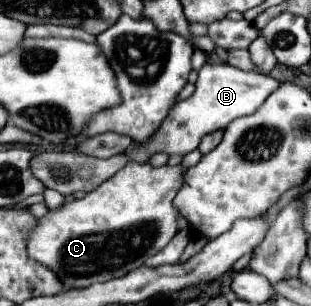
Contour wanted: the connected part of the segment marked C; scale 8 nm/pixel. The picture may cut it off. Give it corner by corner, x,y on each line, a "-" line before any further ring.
149,161
127,163
127,167
117,171
111,179
107,179
95,191
87,193
83,199
67,201
61,209
49,211
45,217
41,217
37,229
29,233
29,257
51,267
63,281
65,289
87,287
95,281
107,281
113,277
121,277
131,269
137,269
139,265
143,265
145,257
159,253
179,231
177,219
181,217
181,213
173,205
173,199
175,193
183,187
183,175
183,165
153,167

